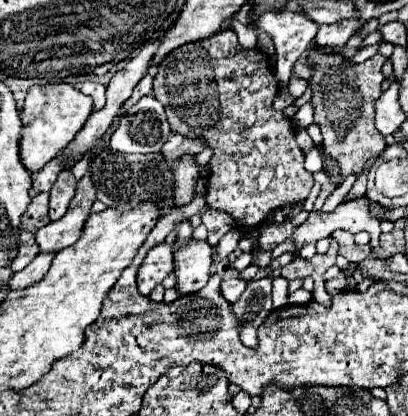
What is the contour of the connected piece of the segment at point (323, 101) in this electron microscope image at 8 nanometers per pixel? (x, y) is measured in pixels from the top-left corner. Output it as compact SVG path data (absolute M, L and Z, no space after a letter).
M315 46L307 48L307 62L313 68L313 74L309 78L309 86L311 86L311 92L313 92L311 106L313 106L313 112L315 112L315 124L323 132L323 148L325 148L325 152L329 156L337 158L343 176L347 176L351 172L359 174L363 170L363 164L371 156L379 156L387 146L385 138L375 128L375 100L381 96L381 82L383 82L381 66L385 64L385 60L387 60L385 56L375 54L373 58L369 58L369 62L353 64L341 52L327 52L327 50L315 48Z

